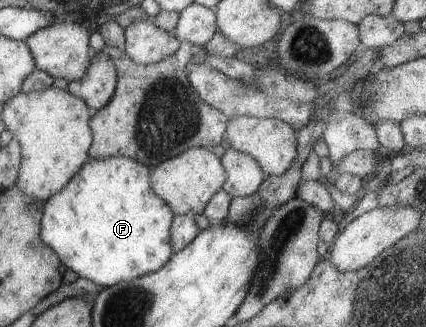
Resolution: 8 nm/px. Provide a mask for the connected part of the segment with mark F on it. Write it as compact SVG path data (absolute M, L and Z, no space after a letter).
M87 158L80 170L64 188L43 202L40 222L40 240L53 252L65 269L95 285L108 288L118 282L128 282L144 274L160 270L170 259L170 226L174 212L150 188L150 169L132 158Z

